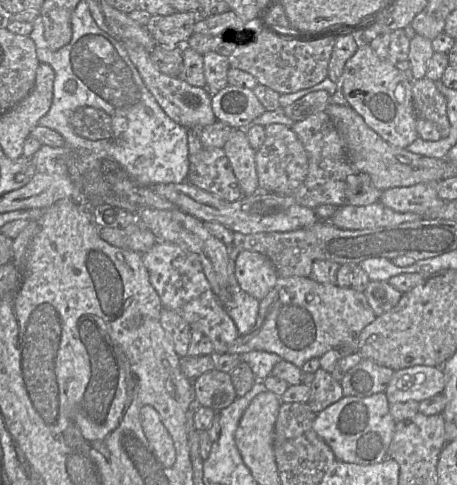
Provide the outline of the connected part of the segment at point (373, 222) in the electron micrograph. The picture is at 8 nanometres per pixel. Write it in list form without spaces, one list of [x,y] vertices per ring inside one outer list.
[[[377,201],[366,206],[345,205],[338,207],[329,218],[329,222],[340,229],[361,230],[392,226],[419,219],[421,217],[415,213],[396,212]]]

